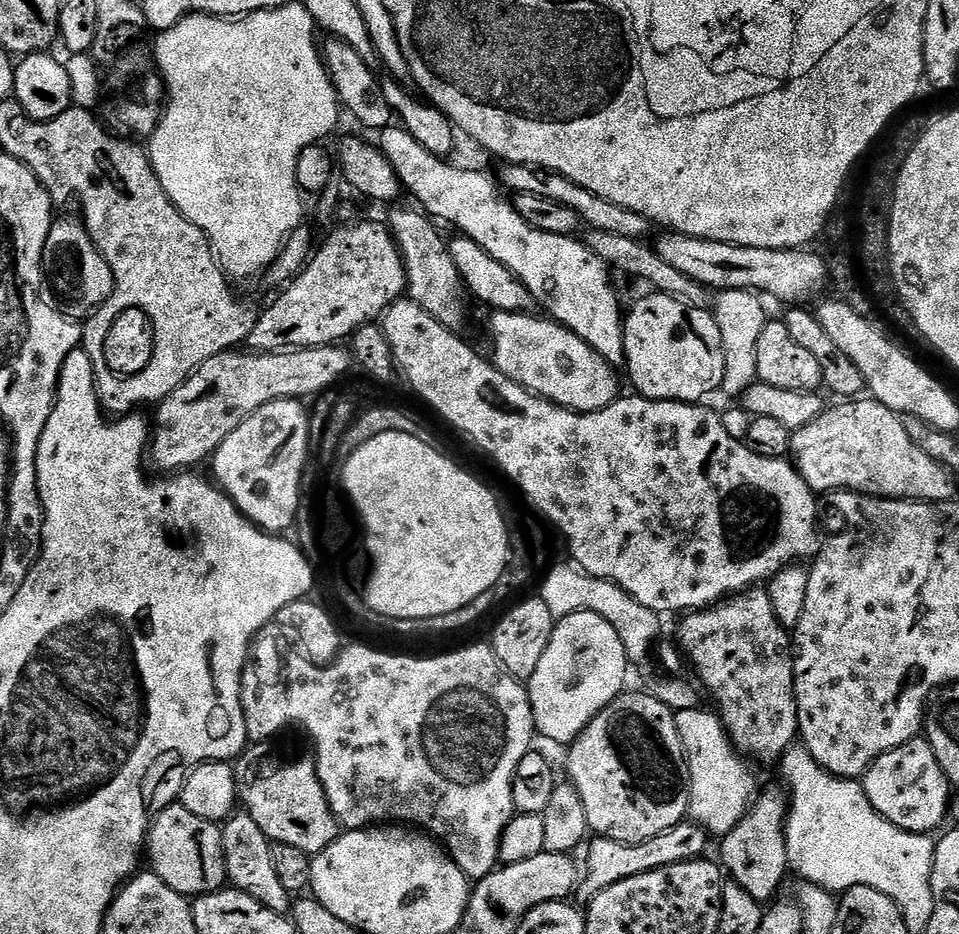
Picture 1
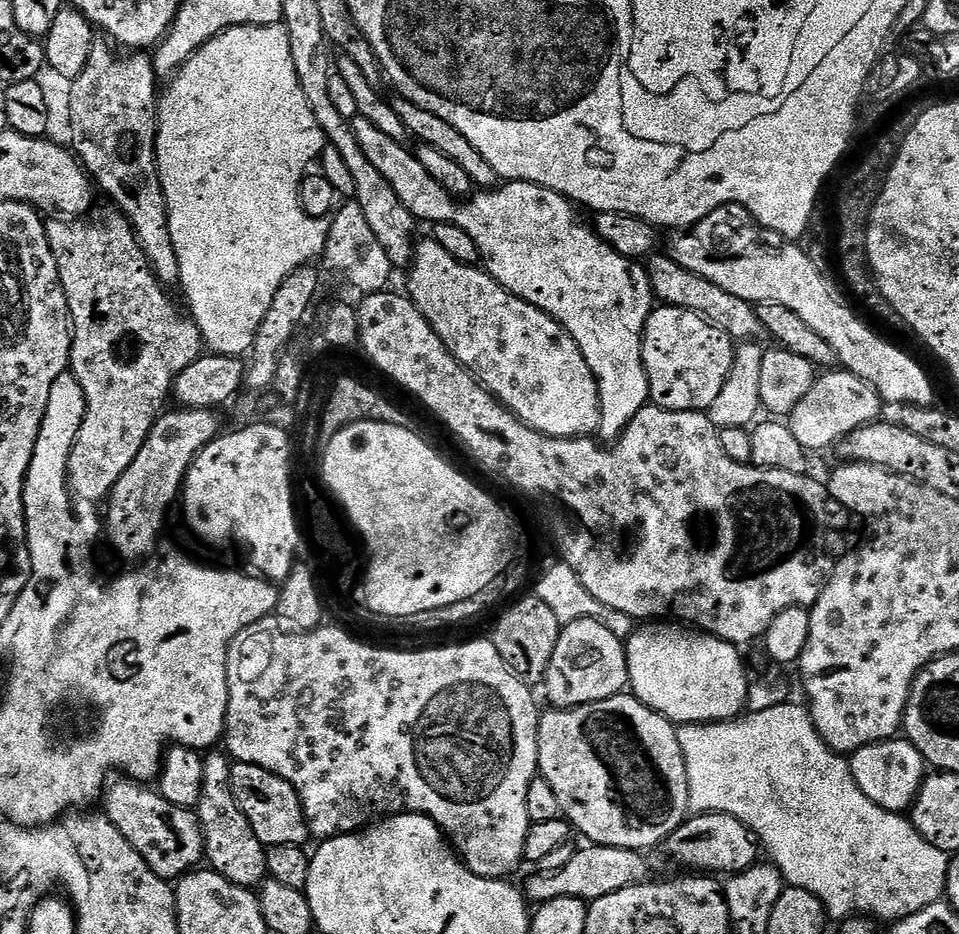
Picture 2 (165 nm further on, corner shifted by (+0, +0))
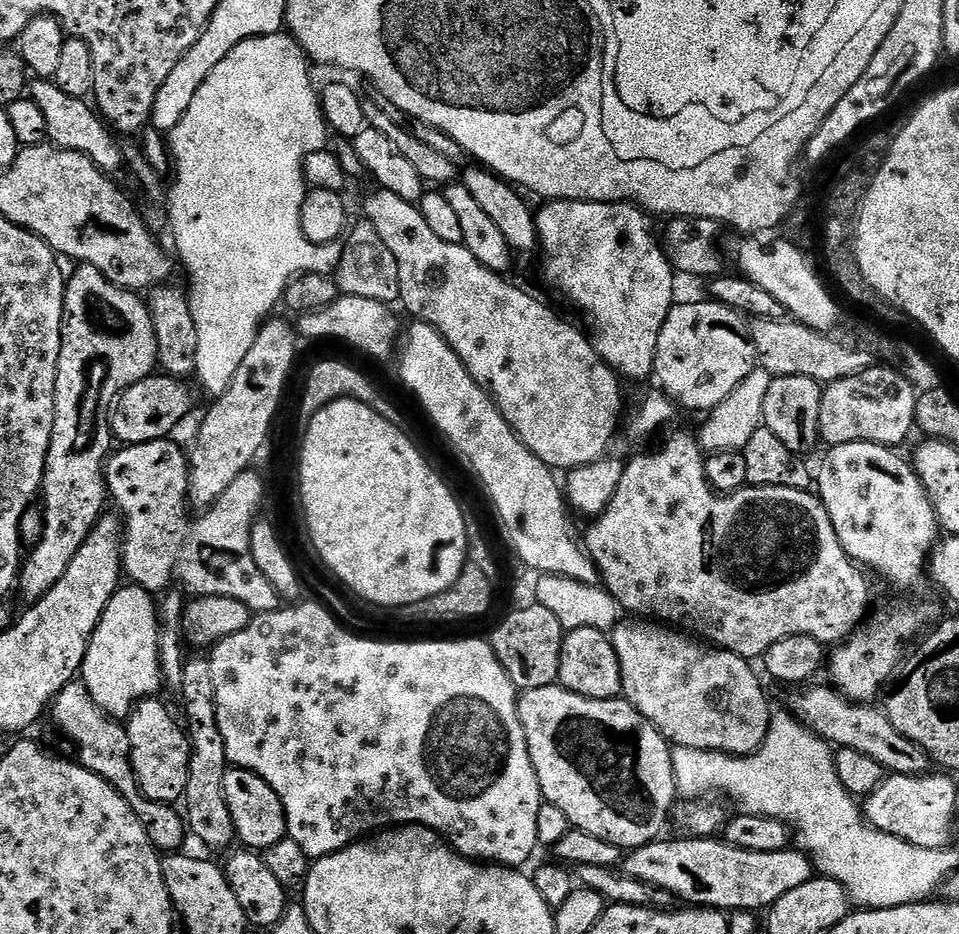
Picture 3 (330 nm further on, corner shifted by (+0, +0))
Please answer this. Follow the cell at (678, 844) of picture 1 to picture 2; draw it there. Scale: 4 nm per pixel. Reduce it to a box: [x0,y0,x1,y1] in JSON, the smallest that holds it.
[662,812,762,874]

